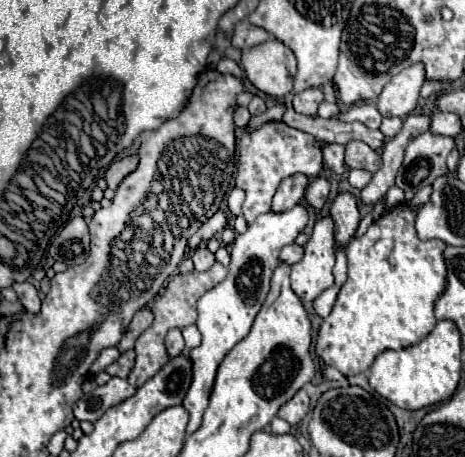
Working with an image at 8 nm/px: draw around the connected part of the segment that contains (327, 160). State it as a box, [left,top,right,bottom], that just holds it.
[322,143,345,175]

